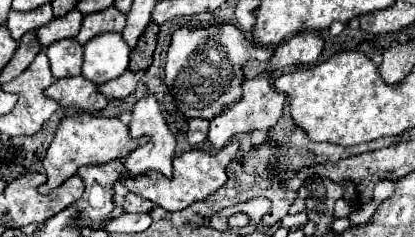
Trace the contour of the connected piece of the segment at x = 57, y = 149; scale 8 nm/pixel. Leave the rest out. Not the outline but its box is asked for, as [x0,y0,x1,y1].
[44,114,148,194]

